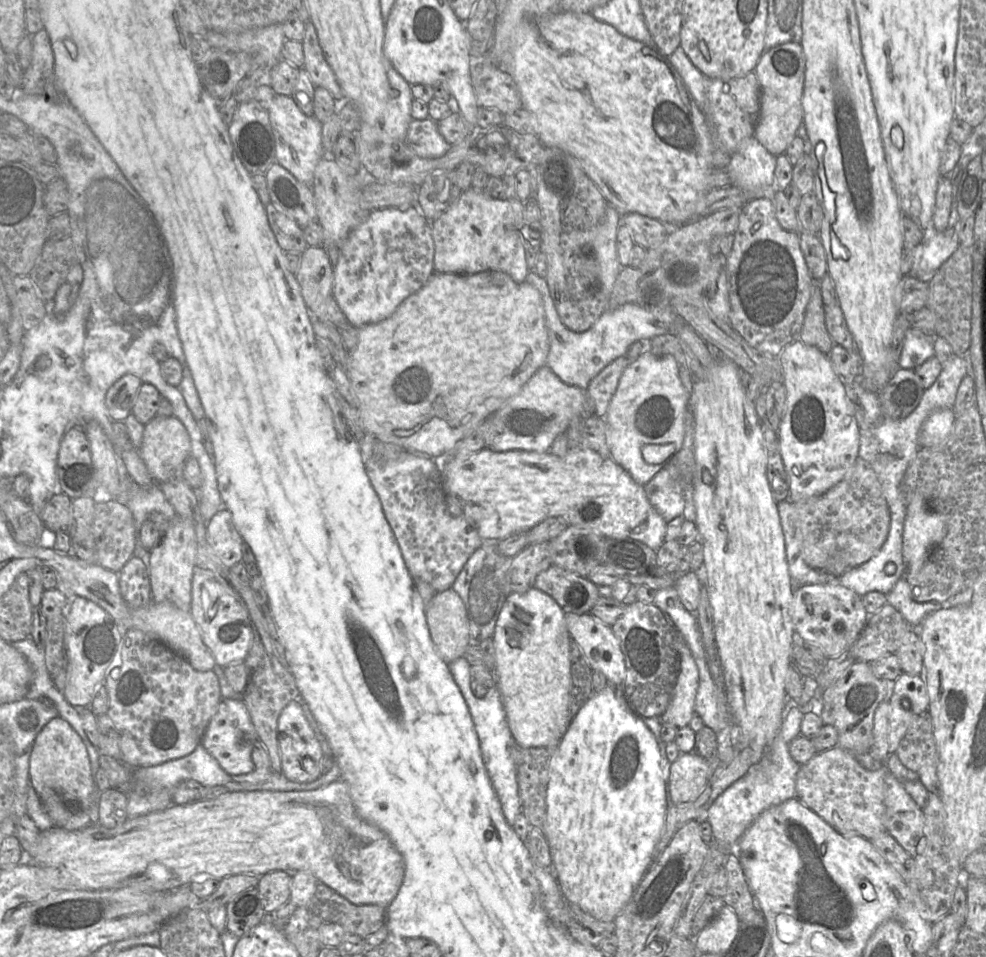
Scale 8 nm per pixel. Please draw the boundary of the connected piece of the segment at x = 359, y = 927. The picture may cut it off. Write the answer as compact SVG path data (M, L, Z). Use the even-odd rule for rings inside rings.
M322 882L316 885L308 909L324 923L337 923L348 935L355 934L363 939L386 924L386 907L355 905Z

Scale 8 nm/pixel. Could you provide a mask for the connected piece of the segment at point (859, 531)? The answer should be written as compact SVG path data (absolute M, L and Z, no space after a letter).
M858 458L857 462L855 463L855 465L853 466L852 470L840 481L838 482L836 485L834 485L832 488L830 488L828 491L826 491L825 493L819 495L819 496L815 496L815 497L811 497L808 498L806 500L803 501L799 501L799 502L792 502L790 499L787 498L787 500L789 502L791 502L794 505L794 508L796 509L796 530L797 530L797 540L798 540L798 544L799 544L799 548L801 550L801 556L803 558L803 560L806 562L806 564L816 570L825 570L826 572L829 572L832 575L835 576L839 576L842 573L844 573L845 571L847 571L848 569L857 567L862 565L863 563L867 562L868 560L870 560L877 552L878 550L882 547L882 545L884 544L884 542L887 539L888 536L888 532L889 532L889 528L890 528L890 521L891 521L891 515L890 515L890 511L889 511L889 507L888 504L883 496L882 493L882 488L881 488L881 483L877 477L877 474L875 473L875 471L872 469L872 467L870 466L870 464L868 462L866 462L863 459Z

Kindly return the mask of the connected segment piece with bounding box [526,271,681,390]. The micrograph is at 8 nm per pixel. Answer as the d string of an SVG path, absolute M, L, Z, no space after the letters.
M529 271L526 281L538 290L543 301L549 338L549 352L544 365L548 365L564 383L583 390L587 389L591 380L608 364L626 355L633 343L661 334L675 333L675 327L681 323L671 307L646 310L636 304L627 303L615 310L604 311L587 331L573 332L559 317L546 278Z

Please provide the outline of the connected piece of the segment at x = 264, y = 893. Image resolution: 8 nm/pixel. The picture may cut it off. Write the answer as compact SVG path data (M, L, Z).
M272 871L259 877L258 891L266 913L273 913L290 899L291 876L286 871Z

